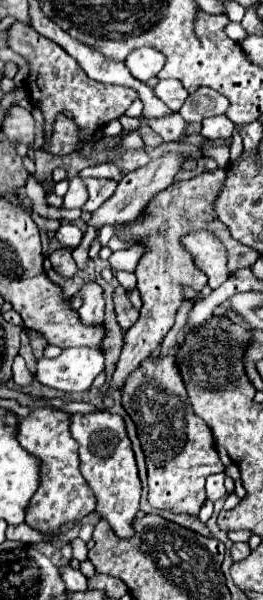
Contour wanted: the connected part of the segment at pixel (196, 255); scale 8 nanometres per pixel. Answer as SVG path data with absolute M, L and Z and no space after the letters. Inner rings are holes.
M188 232L180 242L192 256L194 264L208 276L208 286L212 290L216 290L222 282L226 282L226 278L230 278L228 252L212 232Z

